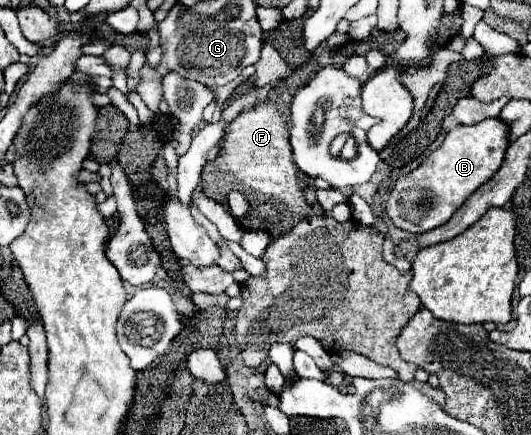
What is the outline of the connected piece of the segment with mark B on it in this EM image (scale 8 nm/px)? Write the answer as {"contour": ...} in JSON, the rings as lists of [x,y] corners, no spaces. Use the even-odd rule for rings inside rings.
{"contour":[[[499,118],[453,128],[421,166],[397,178],[385,204],[389,218],[395,226],[411,234],[423,234],[445,224],[463,202],[499,170],[507,146],[507,126]]]}

